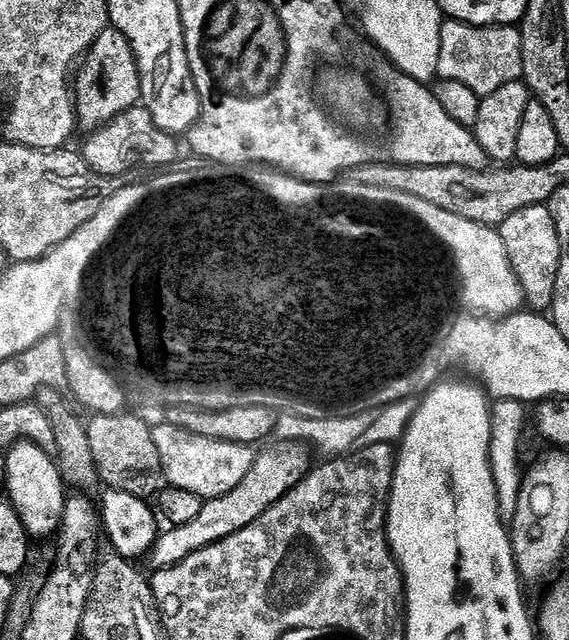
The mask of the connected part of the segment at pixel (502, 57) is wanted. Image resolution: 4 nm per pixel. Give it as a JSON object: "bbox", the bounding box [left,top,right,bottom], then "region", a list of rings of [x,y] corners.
{"bbox":[438,20,522,99],"region":[[[445,20],[440,28],[442,39],[438,51],[438,74],[470,87],[483,99],[494,91],[522,78],[522,35],[511,25],[467,25]]]}

